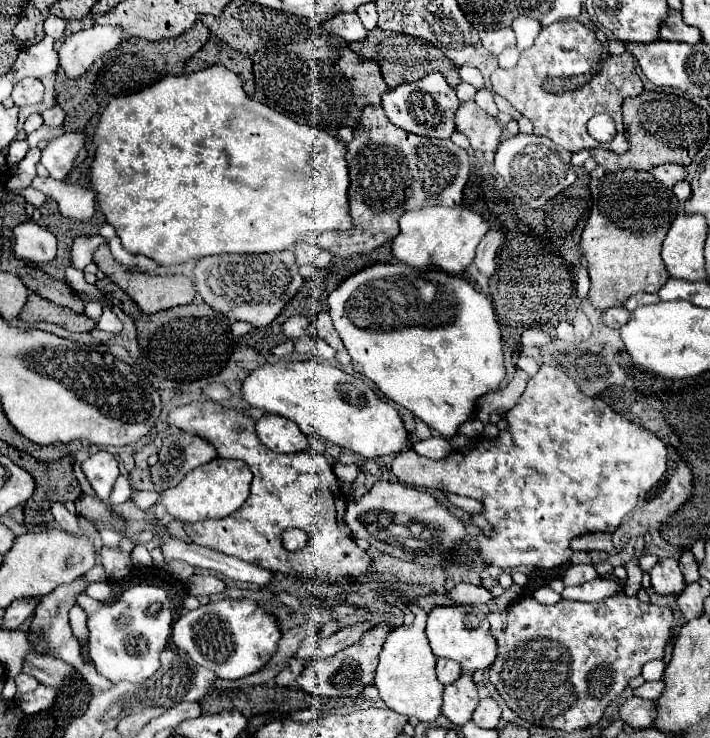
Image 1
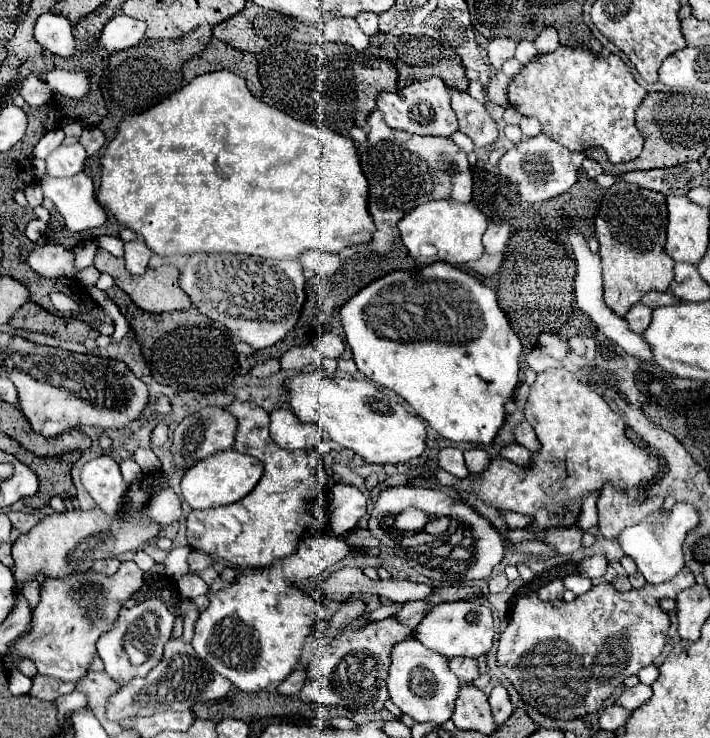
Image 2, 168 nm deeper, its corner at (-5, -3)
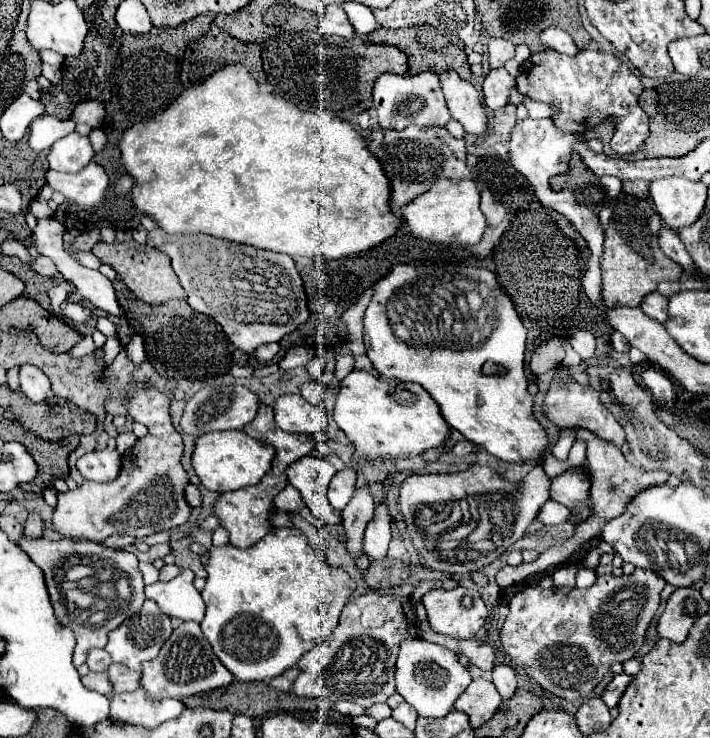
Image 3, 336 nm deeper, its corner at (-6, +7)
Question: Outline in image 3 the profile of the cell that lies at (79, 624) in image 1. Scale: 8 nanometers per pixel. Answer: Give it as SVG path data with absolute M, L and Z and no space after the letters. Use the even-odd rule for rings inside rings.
M92 648L92 650L88 652L86 664L90 666L90 670L100 672L100 670L106 670L106 668L112 664L112 658L110 658L110 654L108 654L104 648Z

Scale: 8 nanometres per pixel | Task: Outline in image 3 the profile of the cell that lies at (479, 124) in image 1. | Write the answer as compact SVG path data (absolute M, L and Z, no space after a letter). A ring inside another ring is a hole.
M444 70L438 76L452 118L464 126L466 134L484 134L488 118L478 90L470 82L462 80L454 70Z

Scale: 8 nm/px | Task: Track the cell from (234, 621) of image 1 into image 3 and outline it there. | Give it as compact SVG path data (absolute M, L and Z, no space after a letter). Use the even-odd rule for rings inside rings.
M272 528L266 538L244 550L232 544L212 546L204 568L208 572L206 588L202 590L206 616L200 626L220 662L242 682L270 682L274 676L294 666L312 646L322 644L338 626L342 609L356 588L345 571L339 569L338 574L326 563L326 556L314 550L298 528Z

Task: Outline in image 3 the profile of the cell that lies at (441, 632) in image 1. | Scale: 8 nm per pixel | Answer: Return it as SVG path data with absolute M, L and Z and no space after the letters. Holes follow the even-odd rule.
M458 586L454 590L430 590L422 596L432 630L452 638L474 638L484 626L488 608L478 590Z

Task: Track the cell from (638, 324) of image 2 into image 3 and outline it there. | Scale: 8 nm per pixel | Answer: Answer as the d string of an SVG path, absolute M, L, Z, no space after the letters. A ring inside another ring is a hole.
M650 292L650 294L642 300L640 308L642 308L650 318L654 318L654 320L658 320L658 322L662 322L662 324L664 324L666 318L668 318L668 298L662 296L660 292Z

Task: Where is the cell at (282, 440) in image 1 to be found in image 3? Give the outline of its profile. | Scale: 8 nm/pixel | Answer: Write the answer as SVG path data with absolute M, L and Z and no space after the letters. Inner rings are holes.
M300 394L280 396L274 404L276 424L286 432L298 434L316 434L326 431L327 411L324 404L310 404Z

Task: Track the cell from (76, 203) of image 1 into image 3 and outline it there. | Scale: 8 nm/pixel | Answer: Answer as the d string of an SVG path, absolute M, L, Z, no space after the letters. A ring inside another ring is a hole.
M90 162L84 170L76 174L62 174L50 170L46 178L48 178L48 186L52 186L56 192L64 194L68 200L80 204L86 210L104 204L106 190L110 184L104 168L96 162Z

